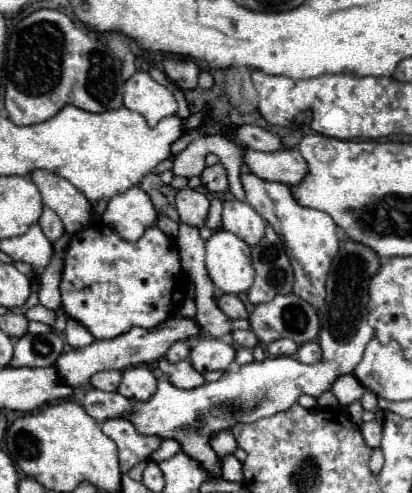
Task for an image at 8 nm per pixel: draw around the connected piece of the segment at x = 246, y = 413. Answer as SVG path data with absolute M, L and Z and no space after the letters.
M345 240L333 258L329 278L327 278L327 296L321 306L321 320L325 322L323 336L323 360L317 364L303 364L291 356L267 356L263 362L243 364L241 368L227 370L217 382L205 382L193 390L175 388L165 378L159 380L159 388L153 398L145 402L129 402L129 398L117 392L89 390L85 394L83 406L99 422L105 418L129 418L137 432L149 436L157 434L161 438L175 438L181 442L183 452L191 458L197 458L205 470L213 470L213 474L221 474L221 460L211 450L209 438L213 432L231 428L239 422L255 422L259 418L277 414L293 406L301 394L319 396L329 390L333 378L341 374L351 374L361 362L361 354L367 342L375 336L375 330L367 324L369 314L369 280L379 270L381 260L375 250L365 244Z

